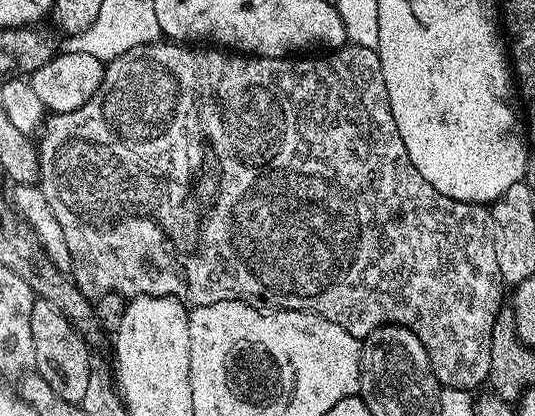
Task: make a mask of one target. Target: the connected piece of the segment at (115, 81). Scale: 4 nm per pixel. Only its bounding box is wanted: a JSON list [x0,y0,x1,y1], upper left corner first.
[38,41,506,392]

